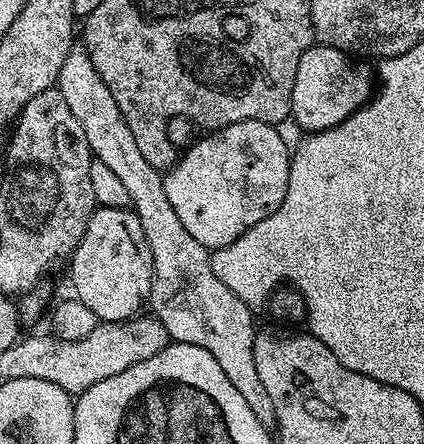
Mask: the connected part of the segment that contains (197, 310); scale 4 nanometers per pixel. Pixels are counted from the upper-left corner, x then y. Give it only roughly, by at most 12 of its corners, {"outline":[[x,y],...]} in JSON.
{"outline":[[84,46],[58,86],[95,162],[130,193],[152,254],[151,314],[206,349],[257,424],[274,403],[253,308],[214,277]]}

